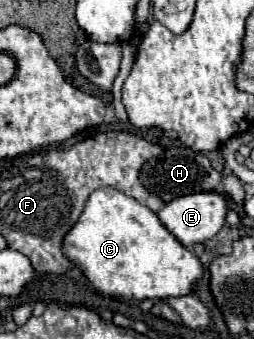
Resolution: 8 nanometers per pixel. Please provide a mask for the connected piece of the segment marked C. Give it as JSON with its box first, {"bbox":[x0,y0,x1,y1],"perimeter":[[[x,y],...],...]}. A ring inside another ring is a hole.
{"bbox":[63,188,203,300],"perimeter":[[[99,188],[89,196],[85,210],[79,216],[79,222],[69,230],[69,234],[63,240],[63,252],[71,262],[75,262],[87,274],[89,282],[99,292],[131,300],[145,300],[145,298],[163,300],[165,296],[187,296],[195,292],[197,282],[203,276],[203,264],[195,256],[195,252],[185,248],[161,224],[161,220],[153,210],[149,210],[145,204],[125,196],[115,188]]]}

